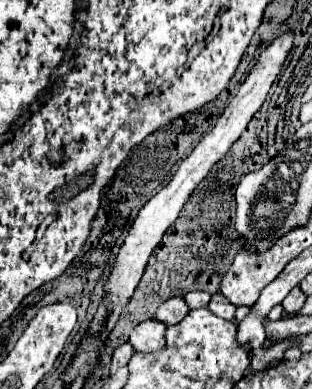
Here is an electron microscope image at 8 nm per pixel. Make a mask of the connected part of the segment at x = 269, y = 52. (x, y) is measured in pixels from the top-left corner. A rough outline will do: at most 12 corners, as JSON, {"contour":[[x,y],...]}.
{"contour":[[292,35],[262,51],[216,127],[138,211],[104,283],[108,321],[216,161],[262,107]]}

